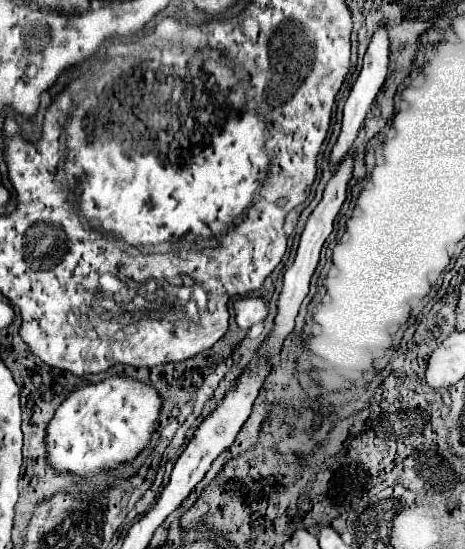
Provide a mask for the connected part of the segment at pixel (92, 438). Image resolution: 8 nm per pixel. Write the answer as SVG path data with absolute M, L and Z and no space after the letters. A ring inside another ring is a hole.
M112 376L100 384L78 388L60 404L48 424L48 460L58 472L72 472L82 478L118 468L148 446L158 412L158 392L134 378Z

